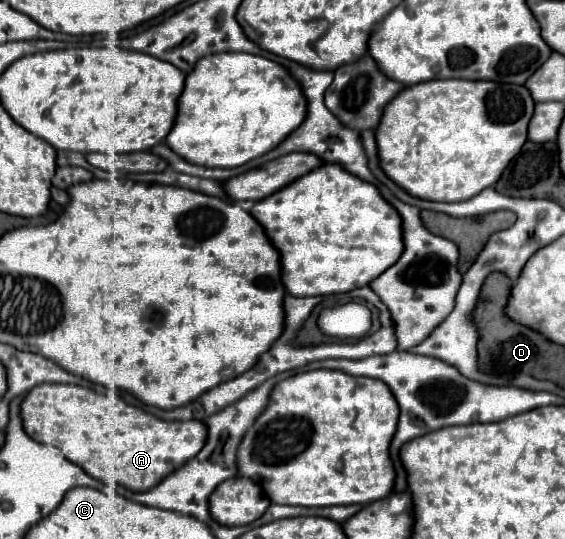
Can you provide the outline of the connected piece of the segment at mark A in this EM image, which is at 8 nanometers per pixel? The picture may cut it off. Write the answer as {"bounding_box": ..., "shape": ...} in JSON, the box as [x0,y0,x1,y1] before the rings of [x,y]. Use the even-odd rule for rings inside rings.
{"bounding_box":[20,383,206,491],"shape":[[[44,383],[26,393],[20,405],[26,435],[54,445],[66,459],[102,483],[116,483],[132,491],[146,491],[164,475],[182,467],[206,443],[202,421],[162,421],[124,403],[112,389],[96,393],[78,385]]]}

